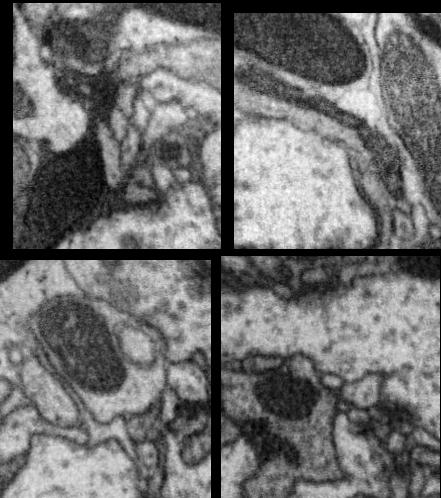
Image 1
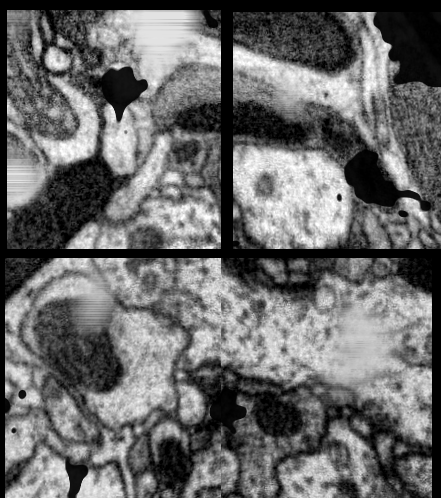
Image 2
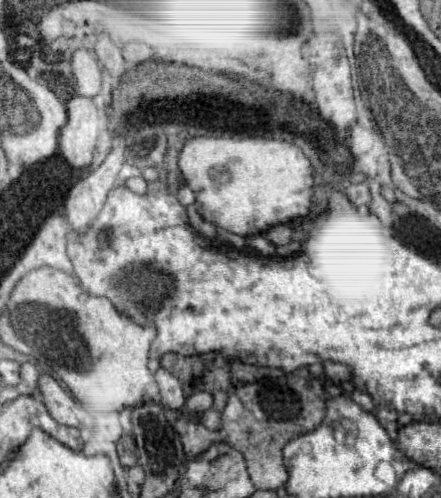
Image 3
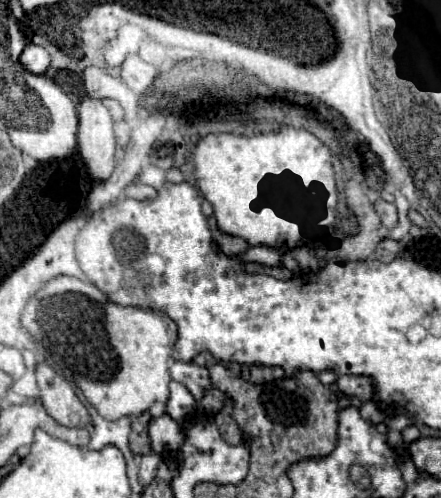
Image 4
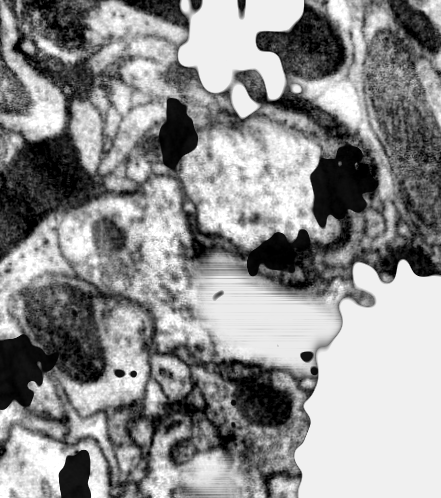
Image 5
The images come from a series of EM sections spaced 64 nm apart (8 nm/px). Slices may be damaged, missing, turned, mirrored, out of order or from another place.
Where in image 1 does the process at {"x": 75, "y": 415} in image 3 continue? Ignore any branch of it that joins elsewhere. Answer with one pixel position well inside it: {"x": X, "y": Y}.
{"x": 49, "y": 394}

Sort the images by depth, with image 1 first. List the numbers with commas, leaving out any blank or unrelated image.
1, 5, 4, 2, 3

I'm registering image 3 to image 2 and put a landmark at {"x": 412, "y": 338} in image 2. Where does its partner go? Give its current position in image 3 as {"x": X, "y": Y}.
{"x": 414, "y": 307}

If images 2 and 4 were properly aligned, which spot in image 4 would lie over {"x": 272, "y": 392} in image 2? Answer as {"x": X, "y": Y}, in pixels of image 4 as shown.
{"x": 277, "y": 385}

